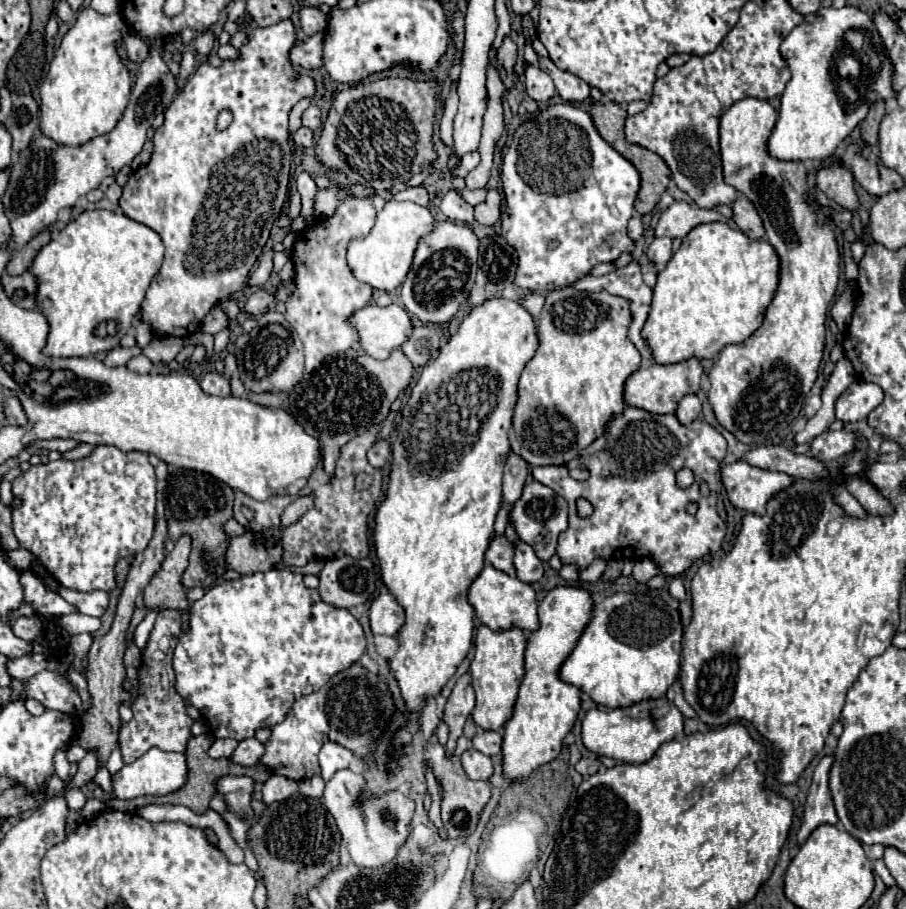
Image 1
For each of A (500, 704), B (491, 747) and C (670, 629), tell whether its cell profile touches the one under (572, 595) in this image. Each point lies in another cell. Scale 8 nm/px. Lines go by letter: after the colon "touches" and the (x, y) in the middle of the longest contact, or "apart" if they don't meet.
A: touches (519, 684)
B: touches (501, 743)
C: touches (571, 653)

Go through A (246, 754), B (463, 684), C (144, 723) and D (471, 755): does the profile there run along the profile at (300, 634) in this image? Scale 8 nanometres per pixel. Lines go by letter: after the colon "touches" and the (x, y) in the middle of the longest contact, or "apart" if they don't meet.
A: touches (247, 738)
B: apart
C: touches (174, 671)
D: apart

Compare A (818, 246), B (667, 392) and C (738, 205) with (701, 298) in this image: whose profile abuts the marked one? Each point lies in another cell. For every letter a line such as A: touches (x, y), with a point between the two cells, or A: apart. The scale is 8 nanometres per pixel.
A: touches (768, 305)
B: touches (678, 361)
C: touches (746, 233)

